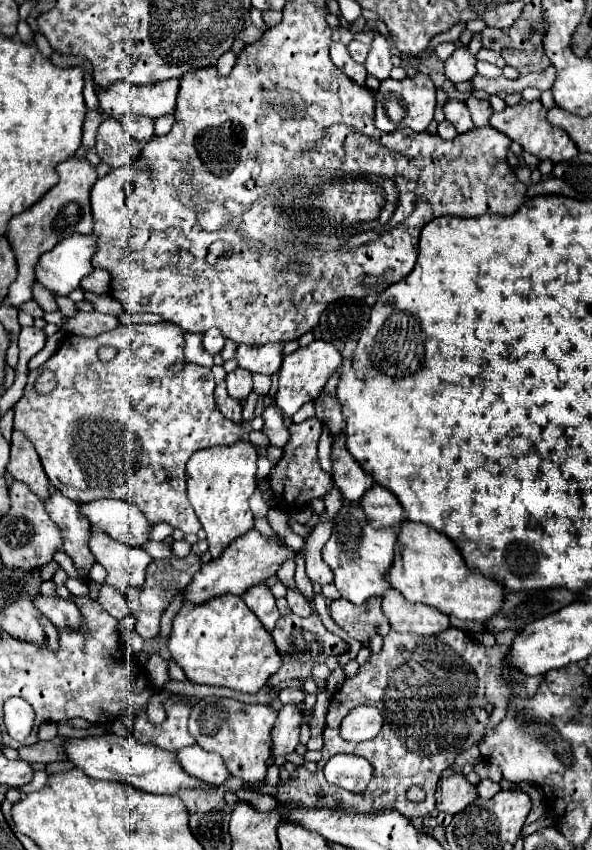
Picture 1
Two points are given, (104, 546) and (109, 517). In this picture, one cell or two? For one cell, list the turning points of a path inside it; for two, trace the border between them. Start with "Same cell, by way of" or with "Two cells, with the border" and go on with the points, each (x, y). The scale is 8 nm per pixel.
Two cells, with the border (91, 528), (98, 528), (100, 531), (106, 533), (107, 536), (110, 536), (112, 539), (114, 539), (114, 541), (119, 541), (124, 545), (142, 548)

